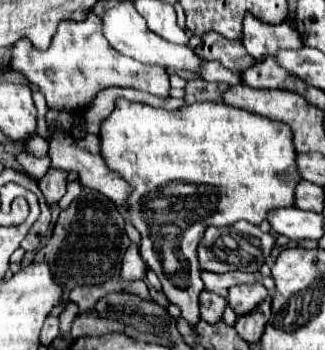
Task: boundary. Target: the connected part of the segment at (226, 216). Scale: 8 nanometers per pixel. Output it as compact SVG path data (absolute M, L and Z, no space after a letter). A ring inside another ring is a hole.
M119 98L115 102L113 112L101 122L101 156L111 172L119 172L119 176L125 178L127 184L131 184L131 192L127 196L127 220L141 234L141 256L149 264L149 268L159 276L165 296L181 308L181 316L191 324L199 320L199 294L203 290L201 268L197 262L197 246L191 246L191 240L199 240L205 228L209 226L229 226L237 220L259 224L261 220L265 220L265 214L271 208L291 206L295 184L301 182L295 166L297 152L291 140L291 130L285 122L269 120L265 116L233 108L223 102L195 102L177 110L163 110ZM171 182L193 184L193 192L181 208L181 218L171 222L159 222L159 216L153 214L151 218L151 212L143 212L143 208L149 194L165 188Z

